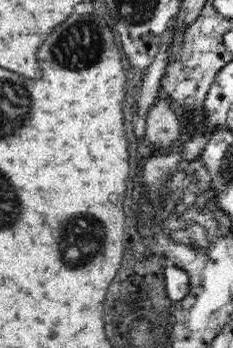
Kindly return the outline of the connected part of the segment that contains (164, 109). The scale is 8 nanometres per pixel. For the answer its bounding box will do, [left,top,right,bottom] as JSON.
[145,96,183,149]

